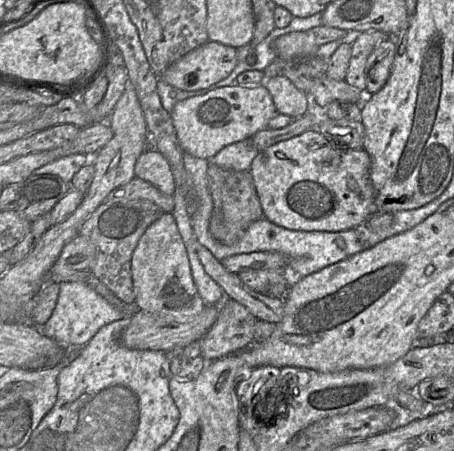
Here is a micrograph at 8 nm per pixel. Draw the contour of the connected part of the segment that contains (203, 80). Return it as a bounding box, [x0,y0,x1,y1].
[158,41,237,91]

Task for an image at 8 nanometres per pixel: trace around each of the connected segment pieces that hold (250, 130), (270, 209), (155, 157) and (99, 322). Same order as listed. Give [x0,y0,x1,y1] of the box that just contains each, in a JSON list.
[[170,83,276,161],[250,128,375,232],[135,149,175,195],[39,282,124,347]]

